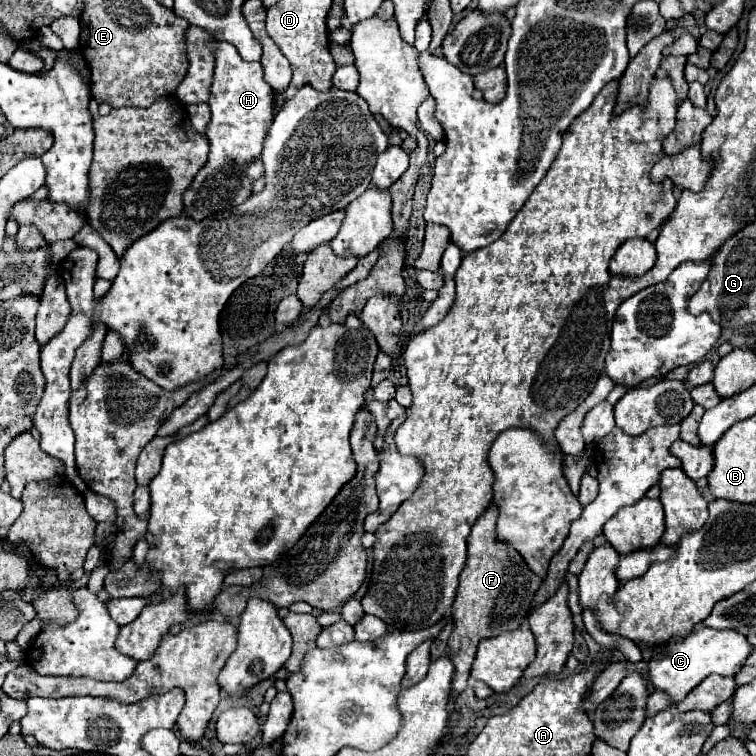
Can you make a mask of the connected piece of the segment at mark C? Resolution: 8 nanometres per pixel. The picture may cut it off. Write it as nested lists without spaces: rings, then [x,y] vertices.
[[[695,627],[685,637],[671,637],[665,643],[655,645],[653,657],[649,661],[649,679],[655,689],[665,691],[673,703],[681,701],[695,685],[699,685],[705,677],[719,673],[733,677],[745,659],[753,653],[753,645],[747,637],[733,629],[707,629]]]

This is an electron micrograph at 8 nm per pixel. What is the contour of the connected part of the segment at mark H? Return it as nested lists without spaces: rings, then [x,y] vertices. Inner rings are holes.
[[[211,41],[215,59],[215,75],[211,83],[211,121],[207,125],[207,139],[211,145],[209,161],[195,175],[193,183],[183,195],[185,215],[201,221],[217,211],[241,205],[251,197],[251,185],[265,175],[261,151],[263,139],[273,121],[275,93],[263,79],[263,65],[241,59],[237,49],[225,41]]]

